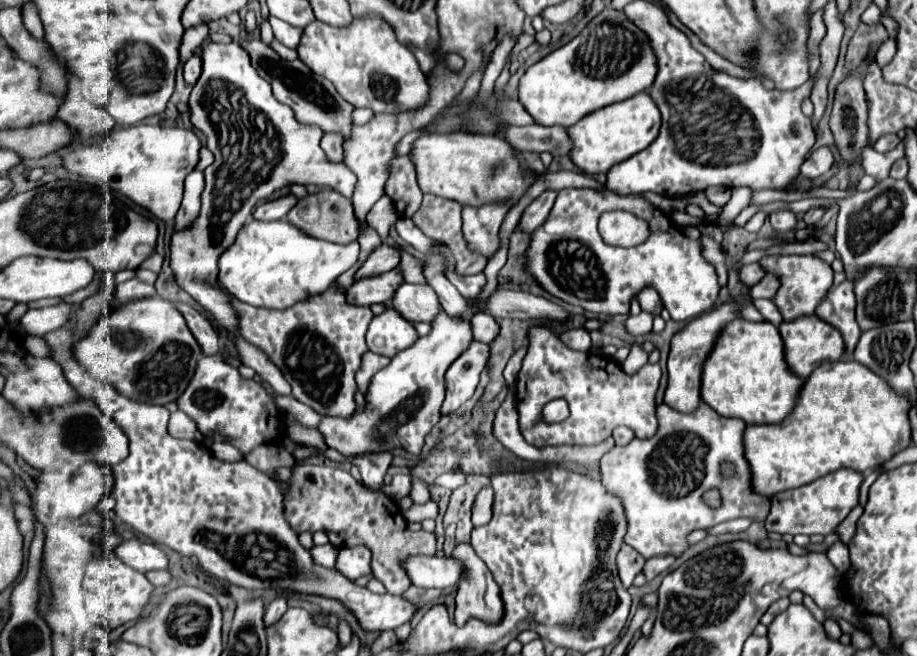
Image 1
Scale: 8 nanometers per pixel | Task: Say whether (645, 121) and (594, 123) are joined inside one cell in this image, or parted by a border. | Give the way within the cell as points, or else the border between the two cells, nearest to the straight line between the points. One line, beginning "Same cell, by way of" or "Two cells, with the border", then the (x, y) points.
Same cell, by way of (634, 124), (611, 131)

